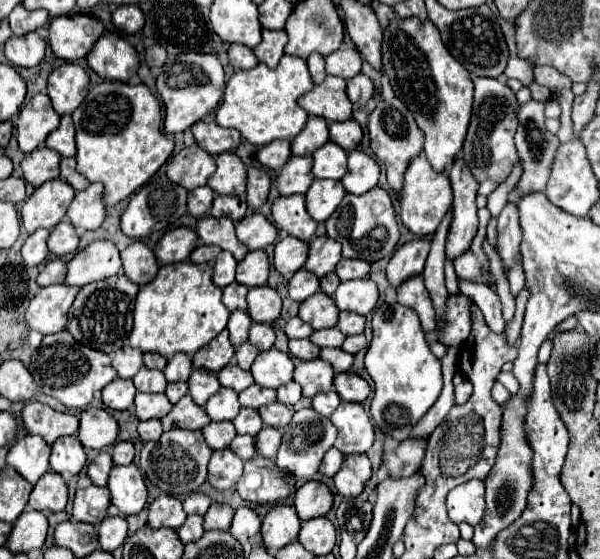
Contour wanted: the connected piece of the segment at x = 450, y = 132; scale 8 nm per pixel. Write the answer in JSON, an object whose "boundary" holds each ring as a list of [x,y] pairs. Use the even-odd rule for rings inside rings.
{"boundary":[[[394,18],[384,30],[384,74],[388,76],[396,96],[410,108],[416,124],[424,132],[424,152],[436,172],[444,172],[458,154],[466,140],[474,86],[470,74],[458,64],[444,42],[438,28],[432,22],[420,22],[418,18]]]}

